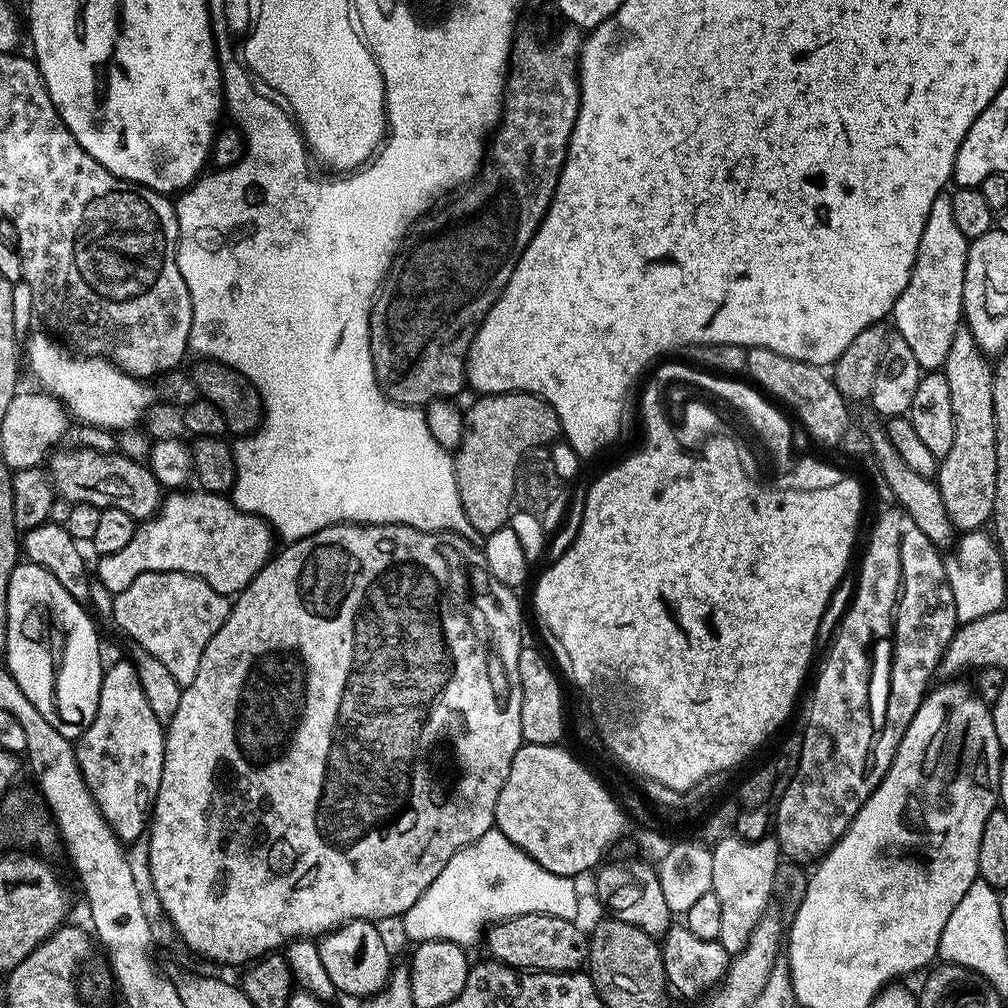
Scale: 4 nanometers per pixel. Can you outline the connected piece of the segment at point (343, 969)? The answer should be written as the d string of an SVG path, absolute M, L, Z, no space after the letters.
M351 920L342 924L333 932L326 932L319 937L322 963L326 966L326 974L330 974L330 982L334 982L337 993L345 992L355 998L377 996L392 977L394 961L388 953L388 944L379 932L377 925L370 920Z

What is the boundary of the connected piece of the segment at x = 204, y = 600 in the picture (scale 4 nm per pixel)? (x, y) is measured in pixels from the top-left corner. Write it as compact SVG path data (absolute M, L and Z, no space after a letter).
M185 572L138 574L126 590L115 593L111 600L115 627L120 627L139 651L158 658L182 686L194 682L198 662L202 662L210 638L226 622L230 607L229 597Z

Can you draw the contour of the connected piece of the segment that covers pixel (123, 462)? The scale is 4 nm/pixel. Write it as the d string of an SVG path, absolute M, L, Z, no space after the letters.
M72 448L69 452L51 453L46 468L52 477L52 487L72 504L93 504L102 508L126 510L143 522L160 511L162 489L151 468L139 459L132 459L119 451L95 452L92 448Z

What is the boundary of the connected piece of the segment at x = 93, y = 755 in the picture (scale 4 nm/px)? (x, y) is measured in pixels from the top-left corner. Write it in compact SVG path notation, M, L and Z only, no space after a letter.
M131 659L120 660L117 664L109 663L102 678L98 714L94 714L94 722L90 722L88 729L75 741L74 747L80 773L94 802L102 810L106 822L122 842L136 840L140 835L141 839L149 827L150 805L158 794L158 786L162 782L165 731L165 725L161 724L154 710L150 710L146 694L142 694L142 682L138 682L135 663Z

